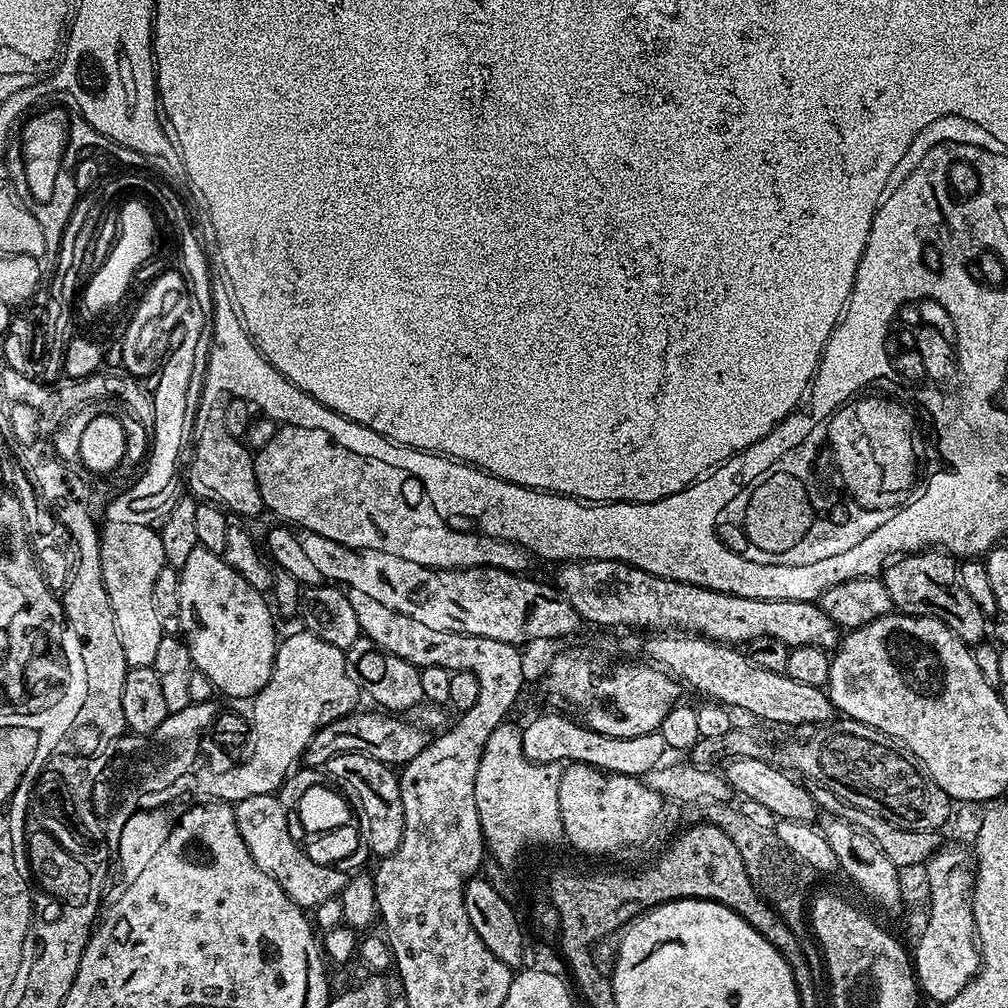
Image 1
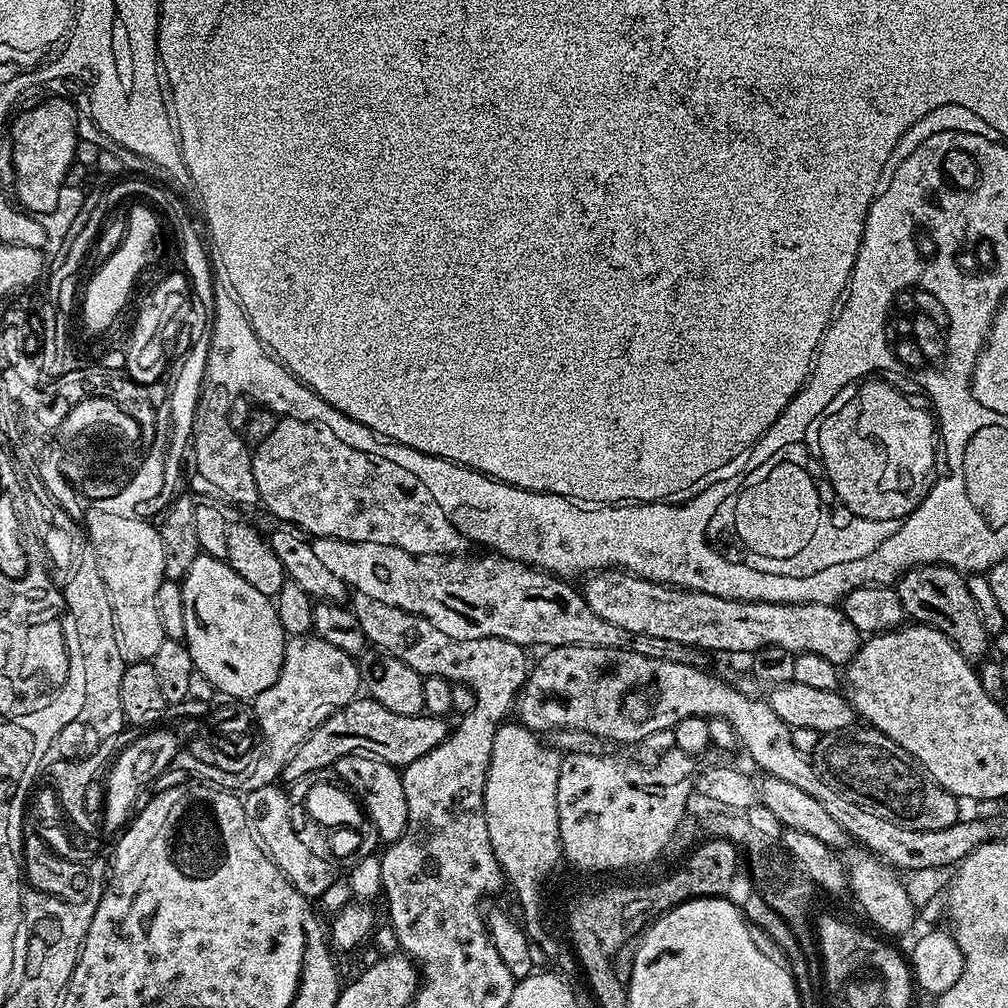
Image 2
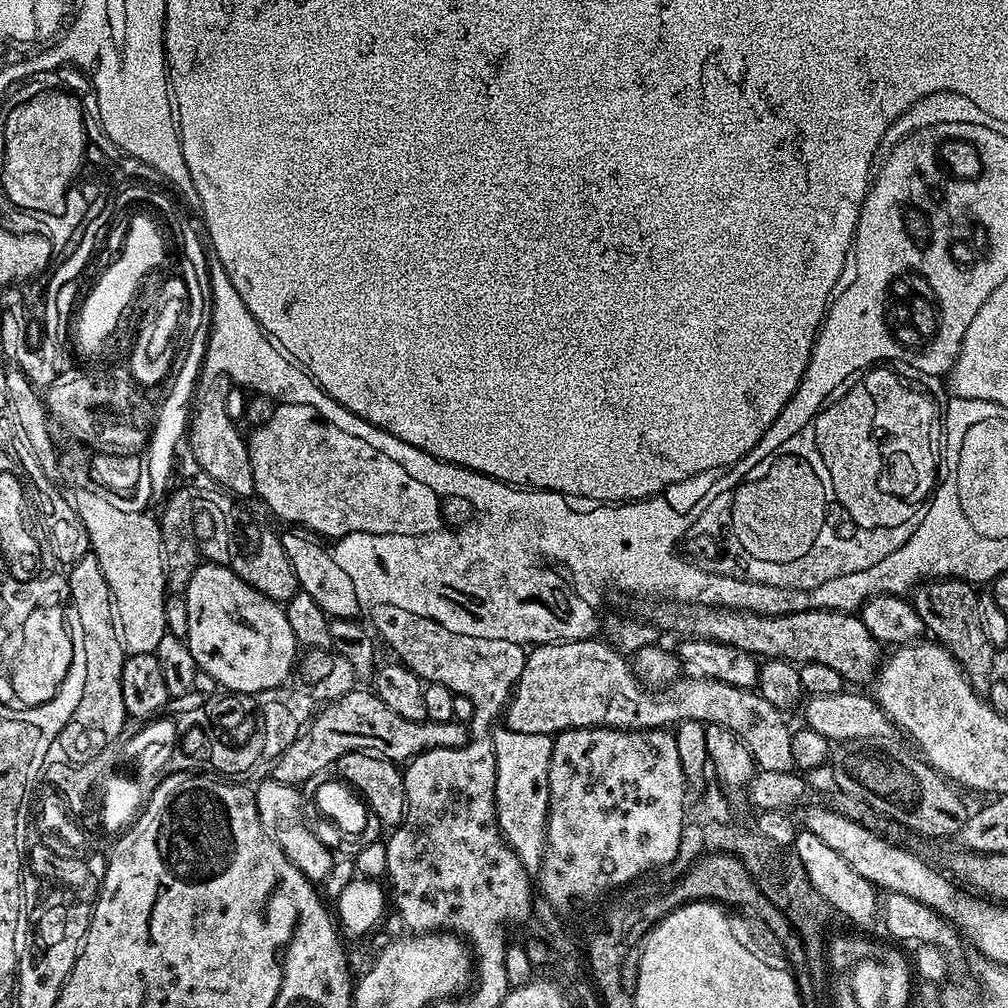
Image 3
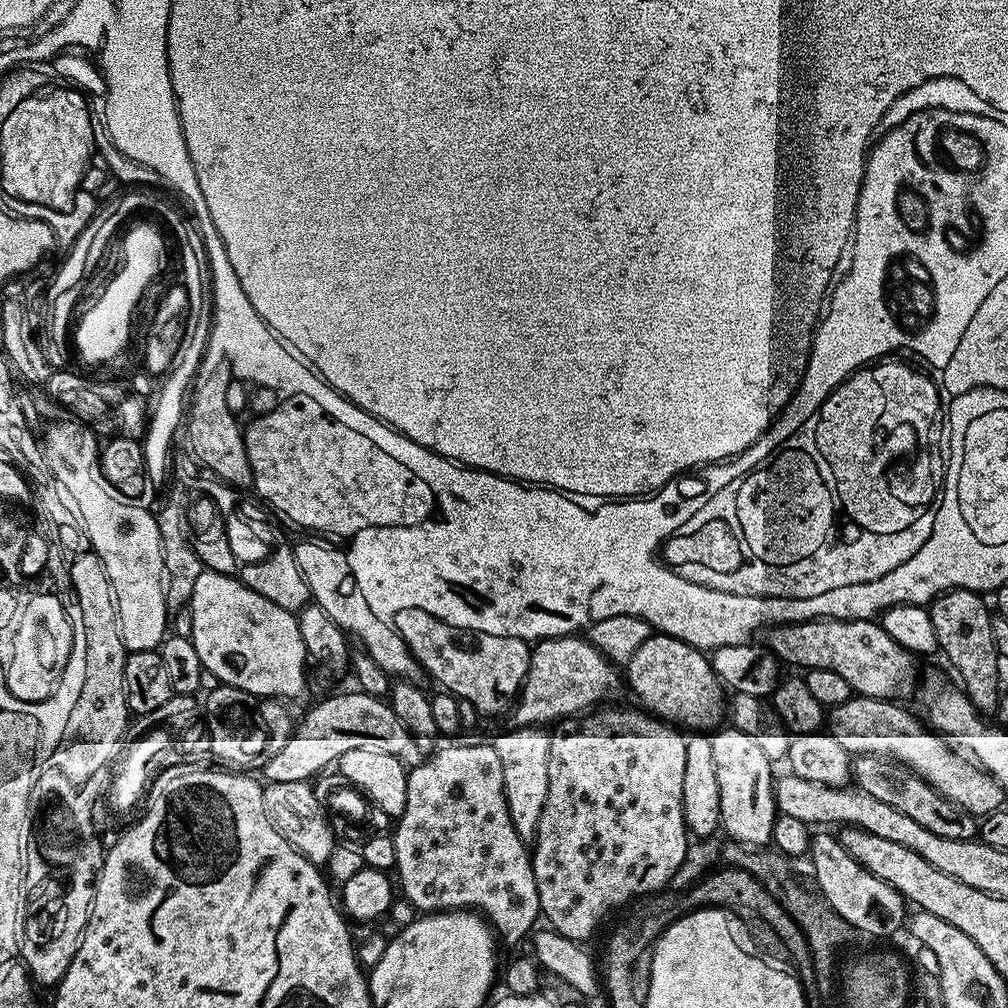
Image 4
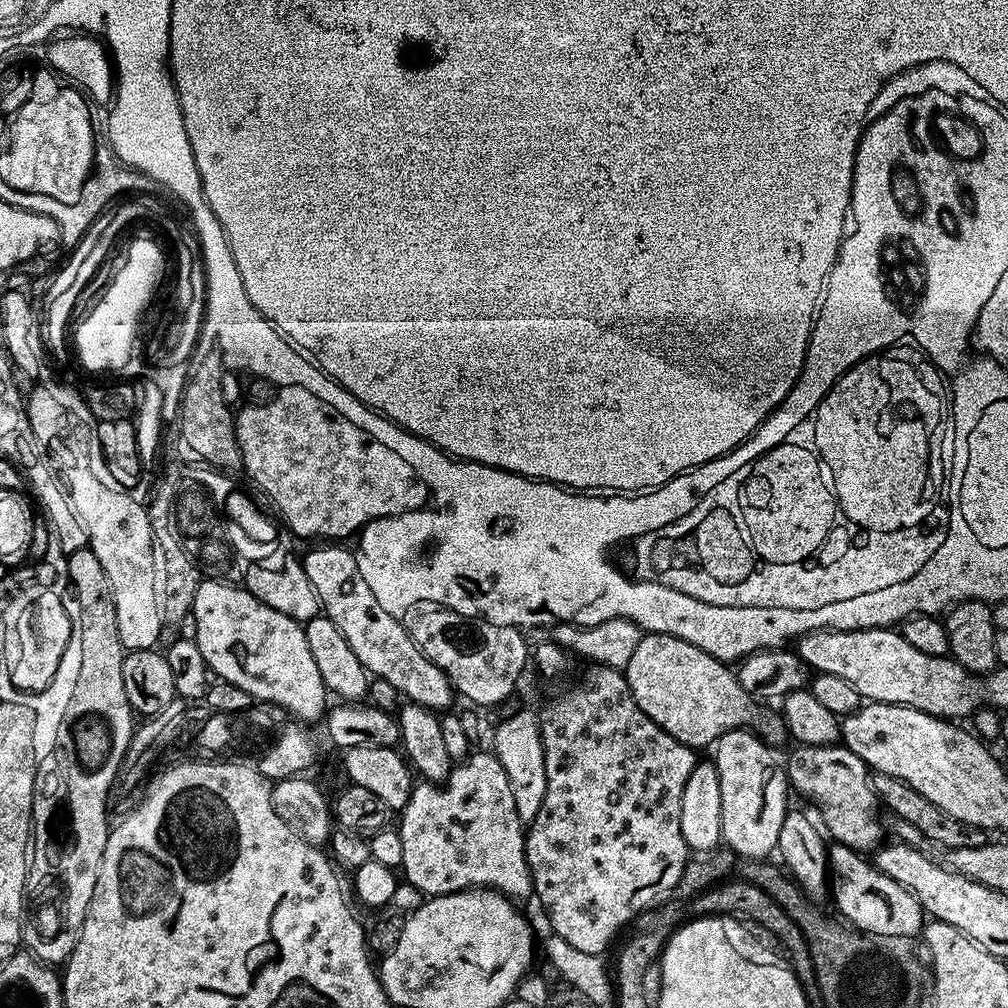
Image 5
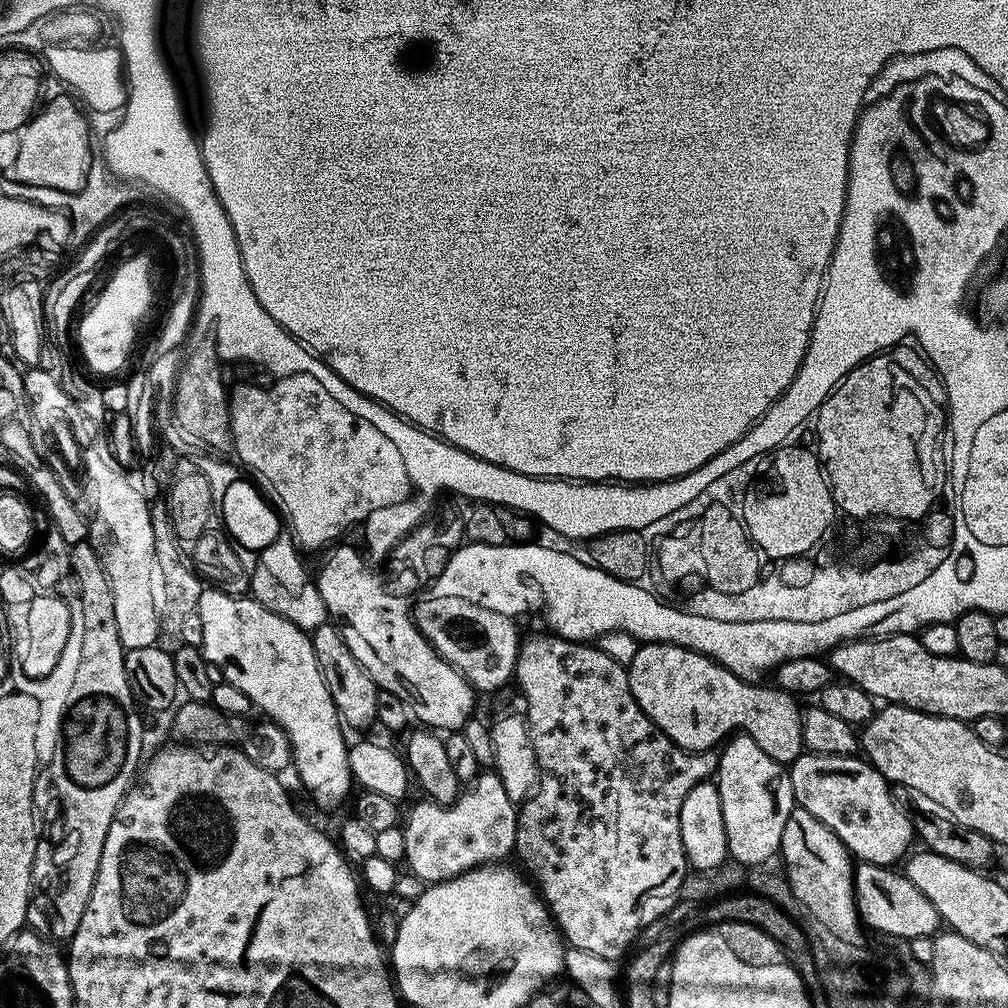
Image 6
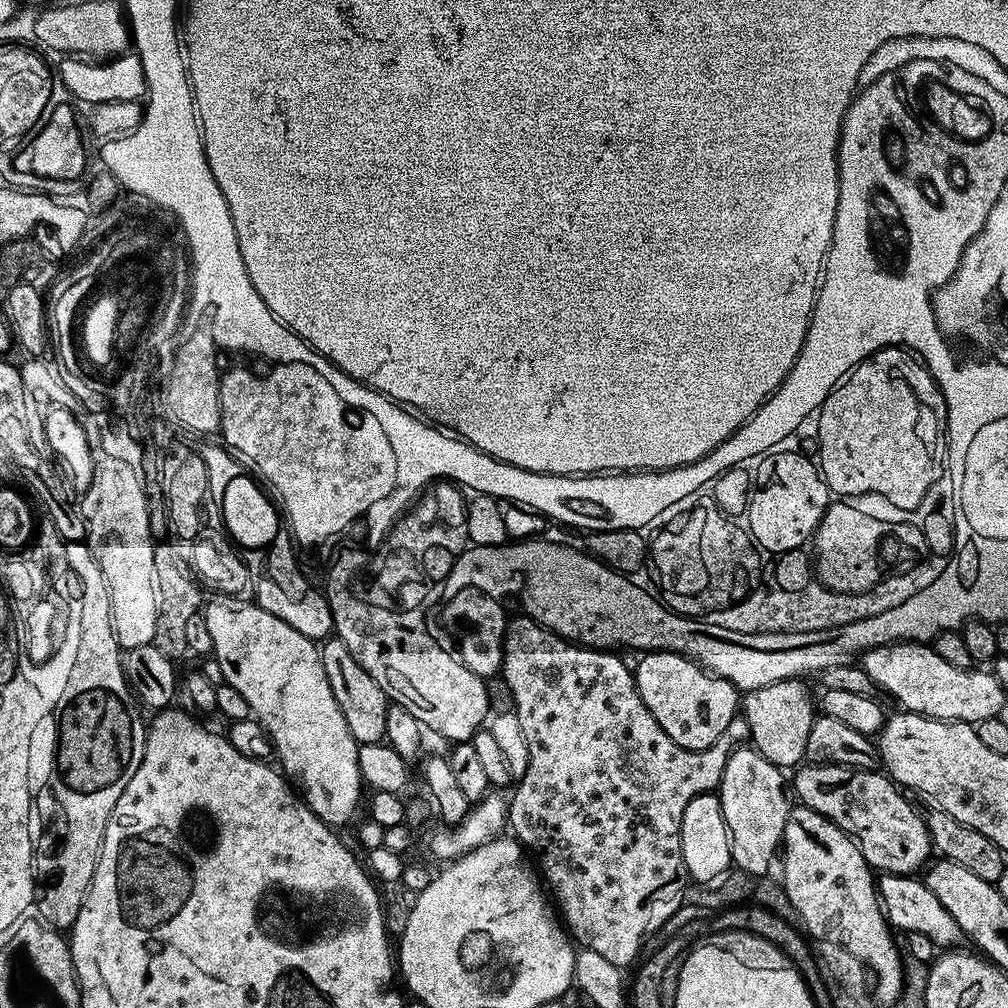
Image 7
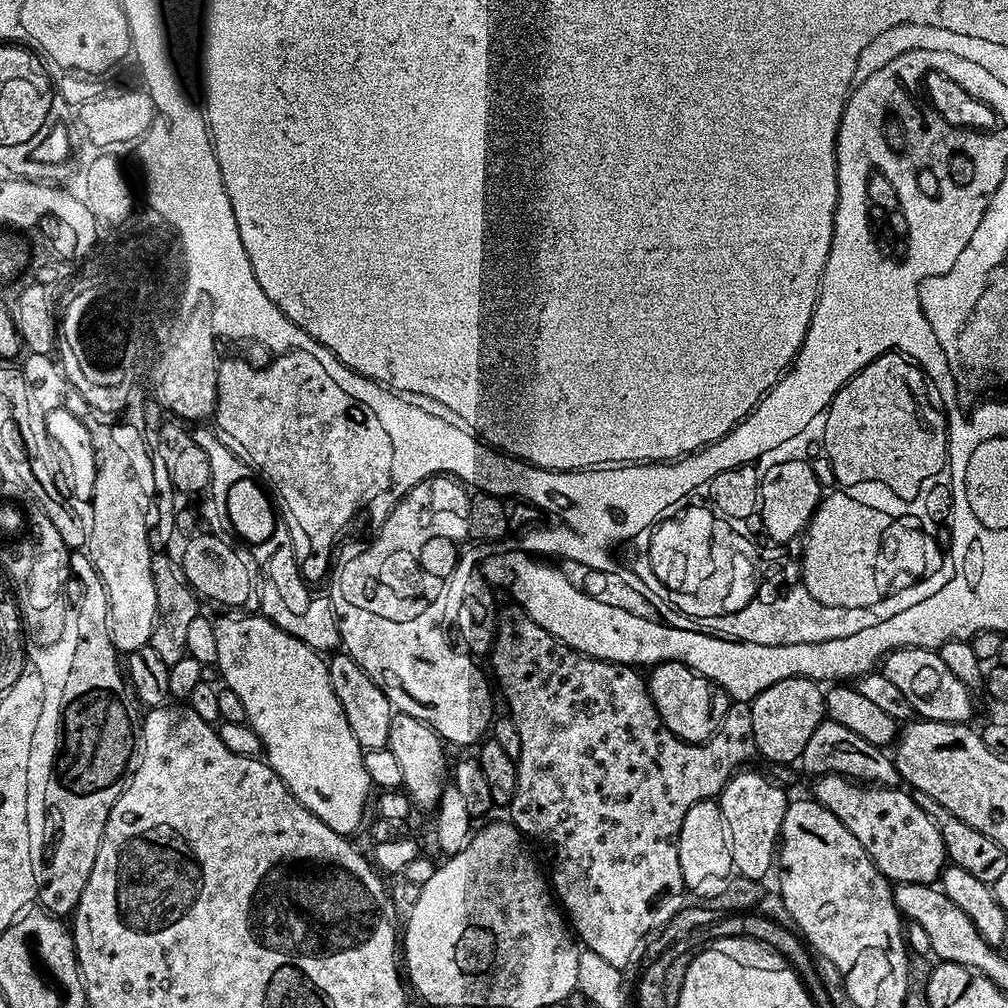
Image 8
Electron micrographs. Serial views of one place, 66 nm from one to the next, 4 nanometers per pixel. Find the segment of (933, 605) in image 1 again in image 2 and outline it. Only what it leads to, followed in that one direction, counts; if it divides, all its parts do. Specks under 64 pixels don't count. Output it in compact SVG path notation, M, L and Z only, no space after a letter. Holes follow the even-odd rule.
M921 564L908 569L894 587L904 607L905 617L938 630L970 661L980 662L989 655L988 631L986 626L982 626L974 598L970 598L967 579L955 568L947 568L945 564Z

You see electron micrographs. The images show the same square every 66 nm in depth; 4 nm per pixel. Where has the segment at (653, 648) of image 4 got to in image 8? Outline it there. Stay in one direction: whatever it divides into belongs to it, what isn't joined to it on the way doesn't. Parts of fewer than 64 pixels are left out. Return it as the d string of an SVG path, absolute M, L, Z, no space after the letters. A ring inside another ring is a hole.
M663 660L647 673L646 683L652 696L654 706L662 718L664 725L673 732L679 740L691 744L701 744L709 740L718 730L722 719L722 690L712 680L707 680L693 668L687 668L678 660ZM791 676L774 682L762 690L750 702L754 718L754 738L756 751L765 756L772 764L793 764L799 761L806 742L814 735L814 730L826 719L824 710L824 692L817 681L807 676Z

